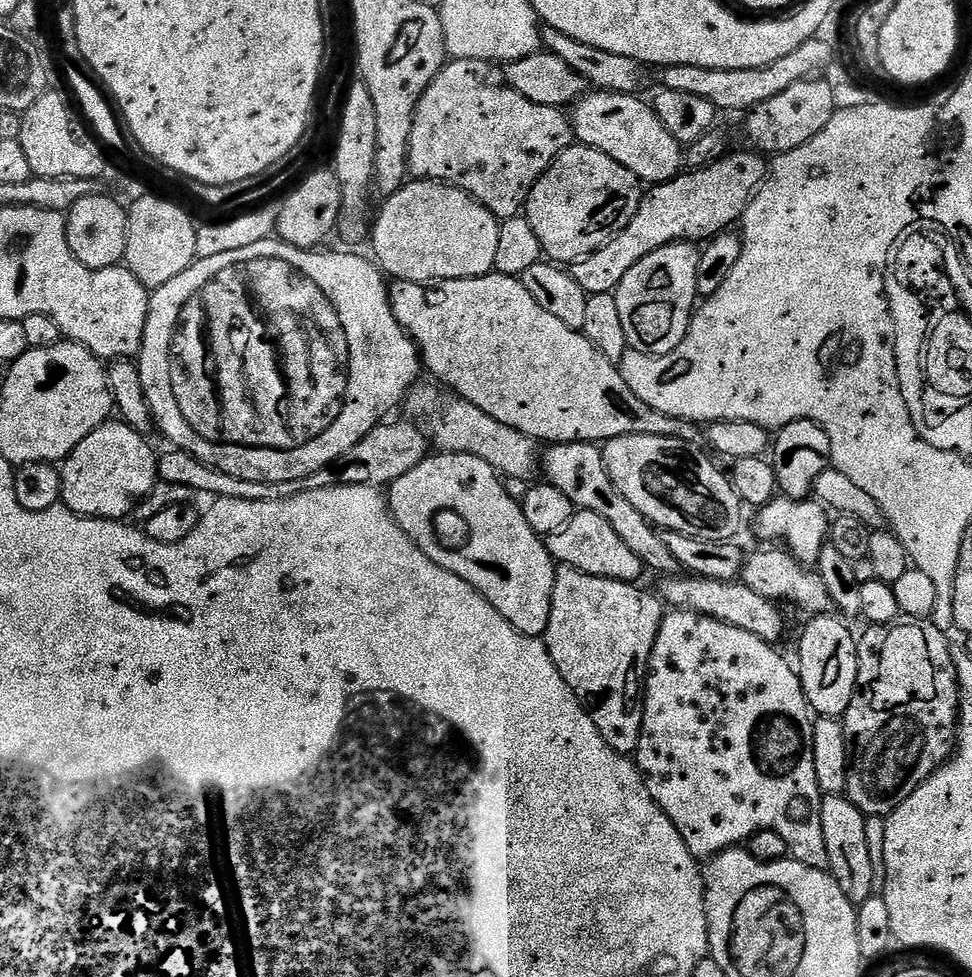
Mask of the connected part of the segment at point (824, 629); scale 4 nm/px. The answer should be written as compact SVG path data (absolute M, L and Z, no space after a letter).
M816 614L804 628L800 636L800 664L798 663L798 675L802 682L802 690L810 702L813 713L817 717L834 716L843 718L850 706L850 698L854 698L854 690L858 682L858 636L852 633L845 621L836 614Z

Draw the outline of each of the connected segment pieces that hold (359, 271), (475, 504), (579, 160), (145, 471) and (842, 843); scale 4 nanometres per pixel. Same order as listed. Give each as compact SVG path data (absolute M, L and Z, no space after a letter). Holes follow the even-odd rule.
M269 238L242 250L230 250L227 254L217 254L205 260L197 259L195 264L182 270L178 278L170 278L166 286L155 289L149 295L146 330L138 363L156 432L164 435L172 448L194 454L194 458L218 470L222 470L222 462L226 460L222 444L204 440L204 392L212 392L216 362L216 354L210 352L212 326L178 324L178 314L182 314L182 306L186 306L192 292L196 292L208 276L216 276L224 264L244 260L244 252L268 252L268 256L276 256L276 252L280 252L280 256L288 256L292 264L300 264L304 272L336 272L336 307L344 311L344 324L348 324L352 336L356 336L356 388L352 388L352 404L348 404L344 420L340 420L340 424L336 424L324 440L316 440L316 444L308 444L308 448L300 448L300 452L264 452L264 448L256 448L254 482L294 482L294 478L307 478L309 474L322 470L322 466L330 466L330 462L342 458L346 450L358 446L370 430L382 423L387 412L405 403L405 397L417 387L419 380L416 379L420 372L422 376L422 361L420 349L394 314L390 284L385 273L367 255L355 256L352 250L324 251L295 248L279 238ZM180 364L196 364L196 368L192 368L192 372L184 372Z
M440 452L429 454L425 460L418 462L414 470L402 474L387 489L388 508L398 526L413 540L442 570L450 570L462 582L466 582L514 630L527 636L543 637L546 626L550 622L550 606L554 594L554 578L557 563L548 553L548 545L534 530L530 530L530 522L526 522L526 514L522 514L520 500L508 493L509 485L495 472L490 462L482 462L482 458L474 458L474 454L458 454L457 452Z
M582 143L567 148L534 182L534 186L528 195L526 215L530 226L534 226L534 234L542 246L544 256L549 261L561 266L571 266L577 260L584 260L594 250L598 250L610 238L614 238L638 214L638 206L642 202L645 189L642 182L626 166L614 162L610 154L602 154L602 150L587 148Z
M109 422L98 426L98 430L94 430L94 434L90 434L82 442L78 442L78 446L72 453L62 461L60 468L60 477L62 478L62 503L65 508L69 508L74 514L93 520L124 520L133 515L134 509L144 497L149 496L156 489L160 471L156 465L158 459L157 449L152 449L148 445L149 441L138 430L134 430L130 425L123 422Z
M847 795L824 796L822 802L822 838L826 838L827 871L834 878L834 882L838 882L842 894L846 894L846 898L850 898L850 902L857 906L869 900L877 891L874 886L874 866L870 862L870 846L866 842L867 821L868 817L864 815L862 810L858 810L858 806L854 806L854 802L848 800Z

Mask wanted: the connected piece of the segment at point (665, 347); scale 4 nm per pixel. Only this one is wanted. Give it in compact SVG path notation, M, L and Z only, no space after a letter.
M692 242L667 244L654 254L646 254L638 266L624 275L616 287L615 298L622 326L626 329L629 345L640 346L647 336L652 336L650 351L653 356L670 354L682 342L692 313L698 304L696 283L701 249Z

